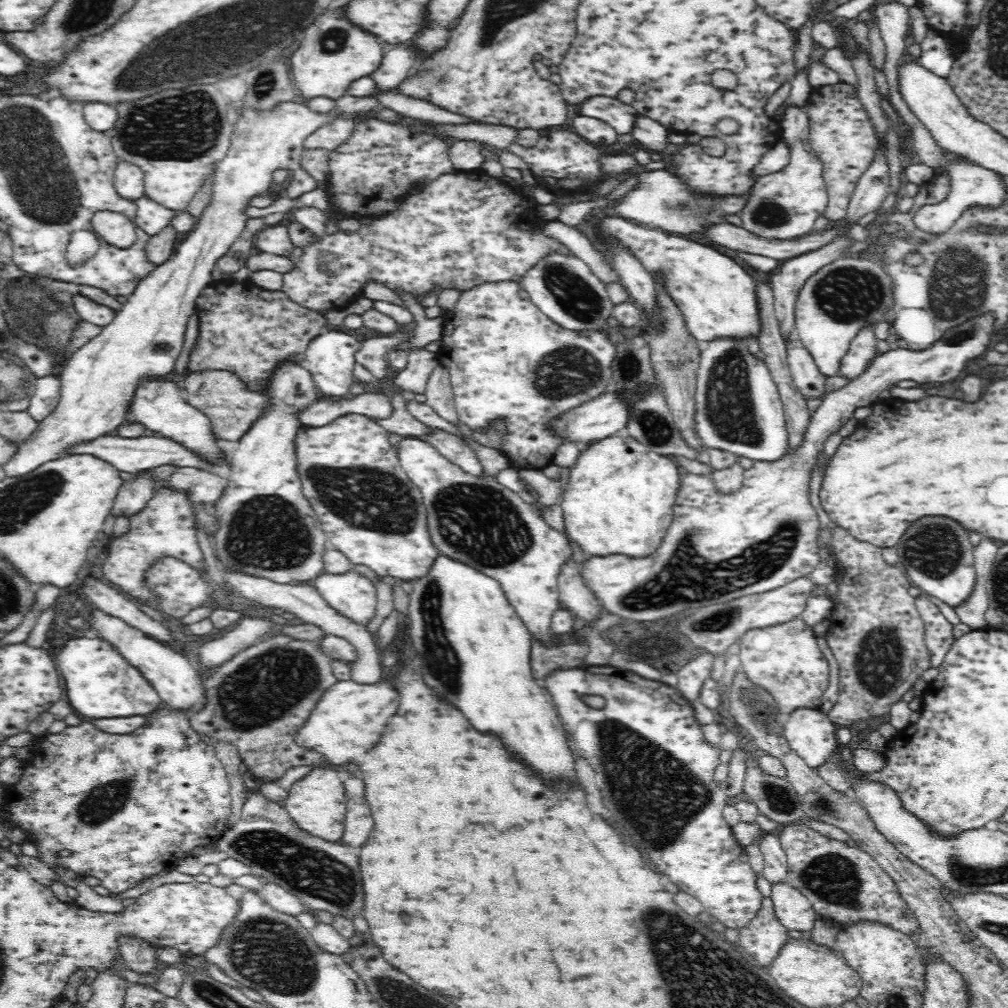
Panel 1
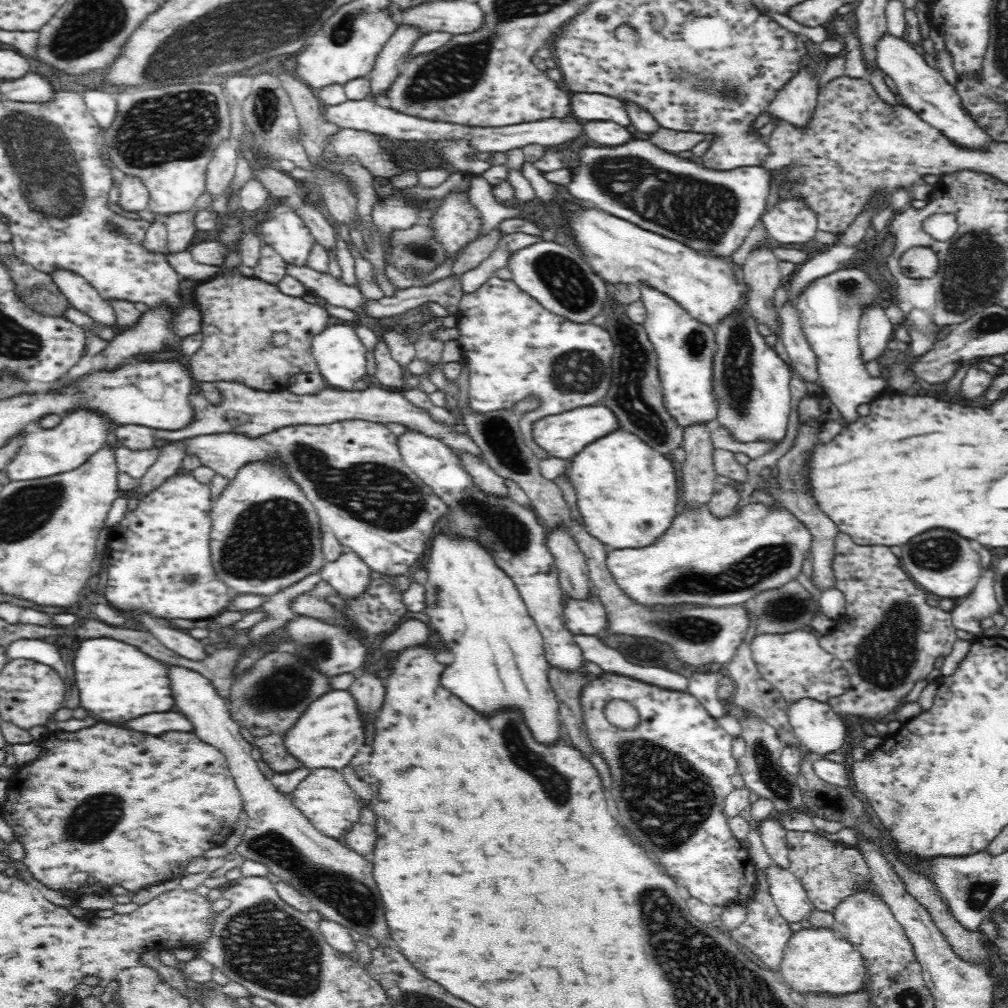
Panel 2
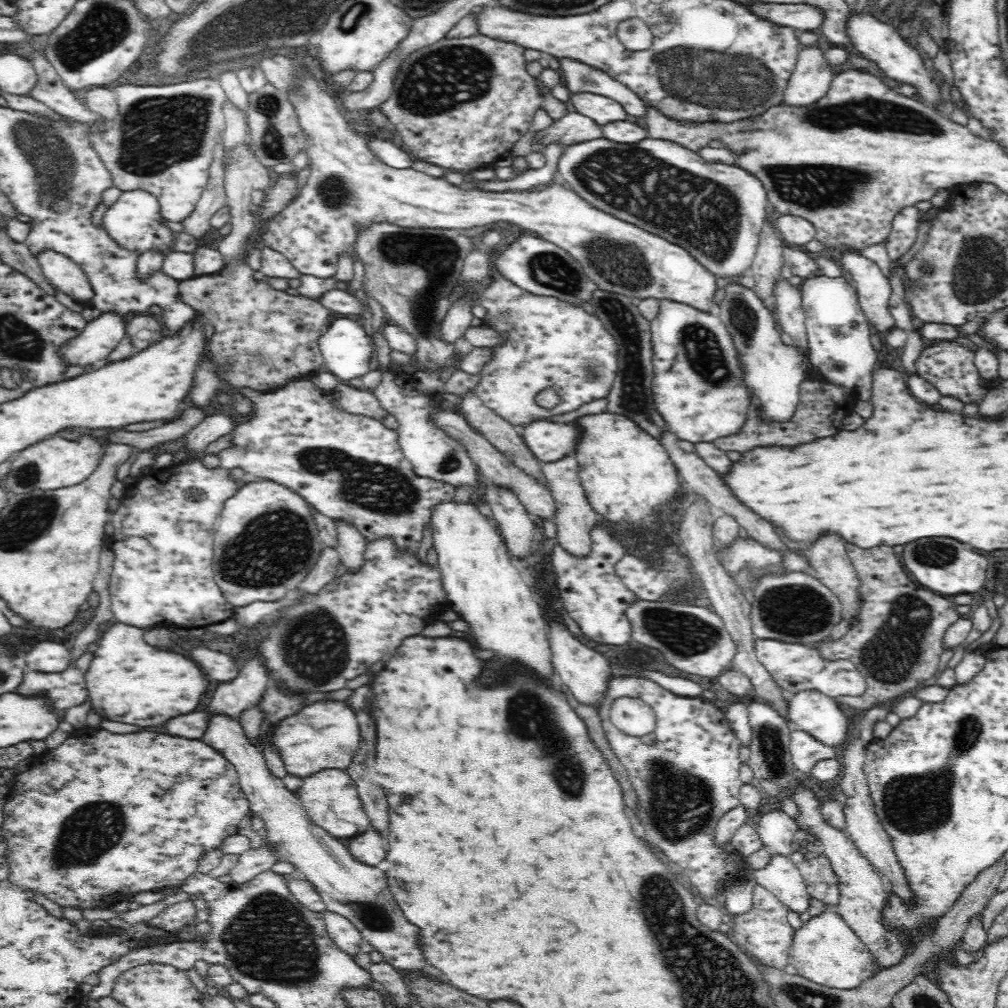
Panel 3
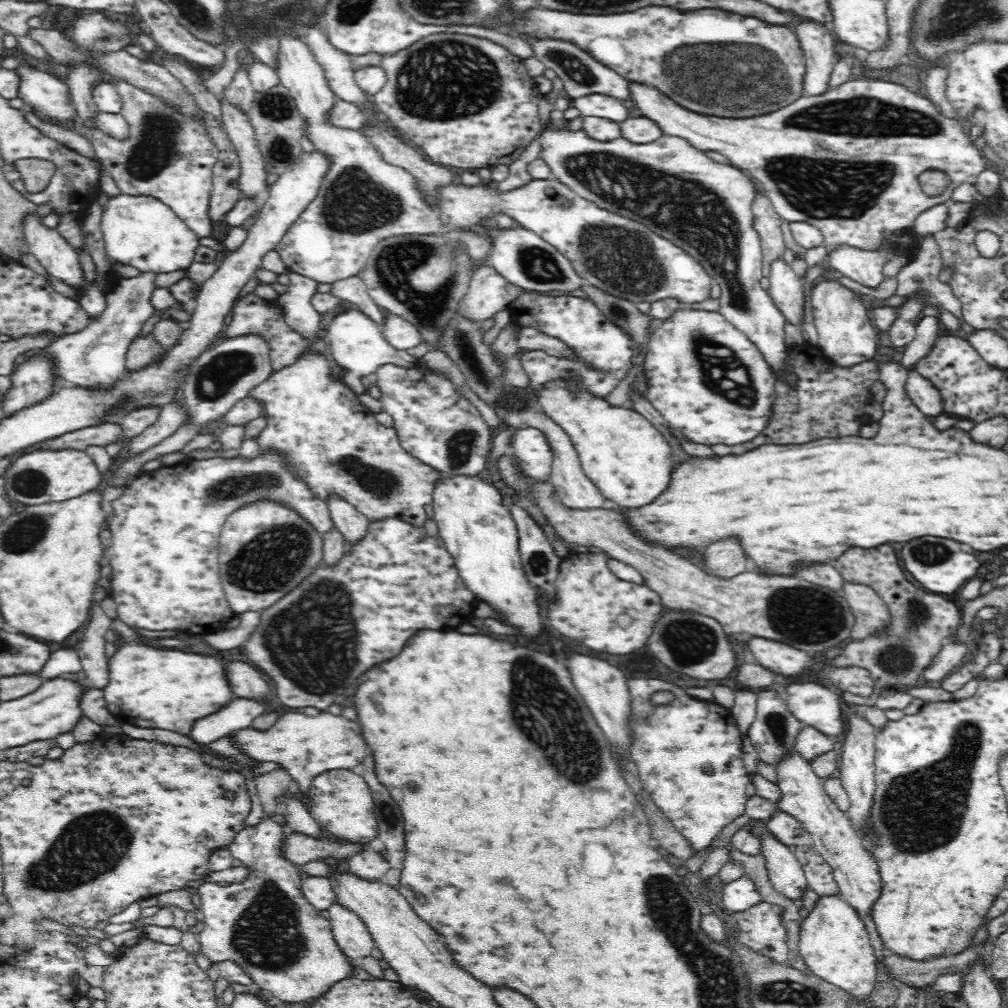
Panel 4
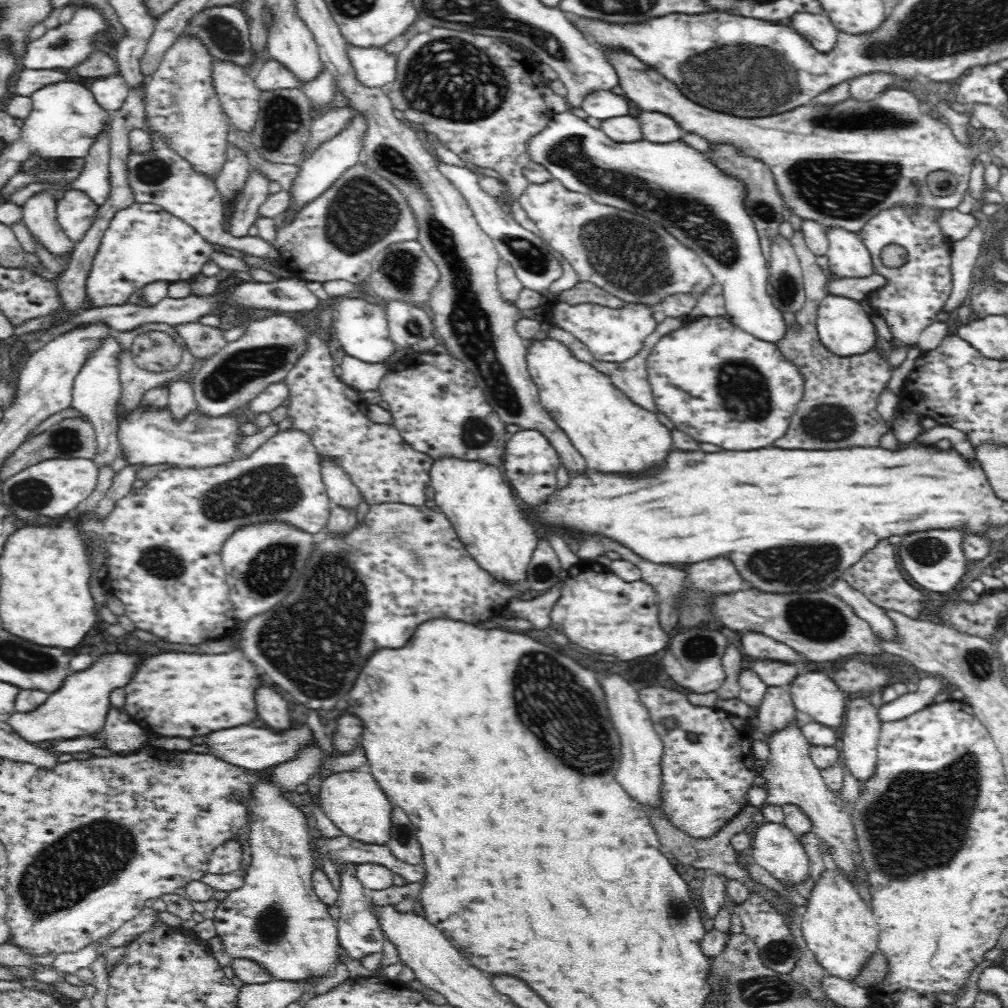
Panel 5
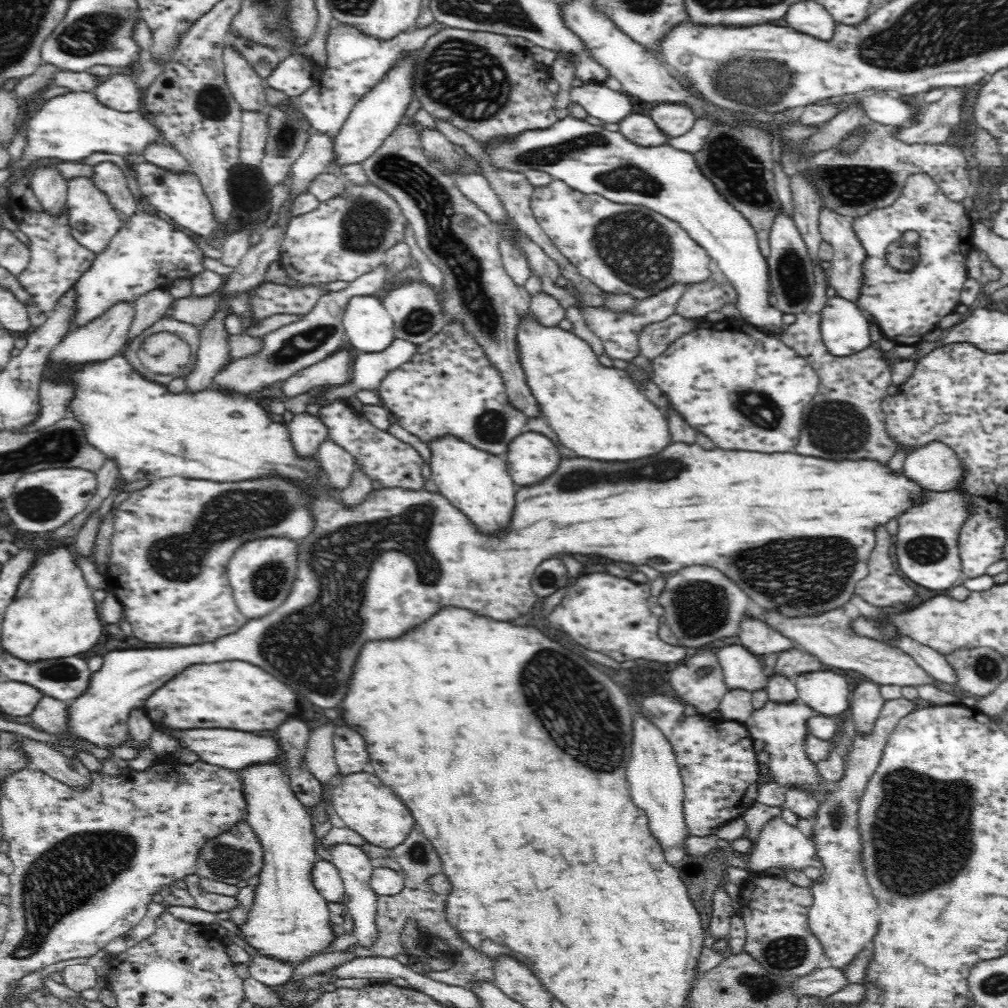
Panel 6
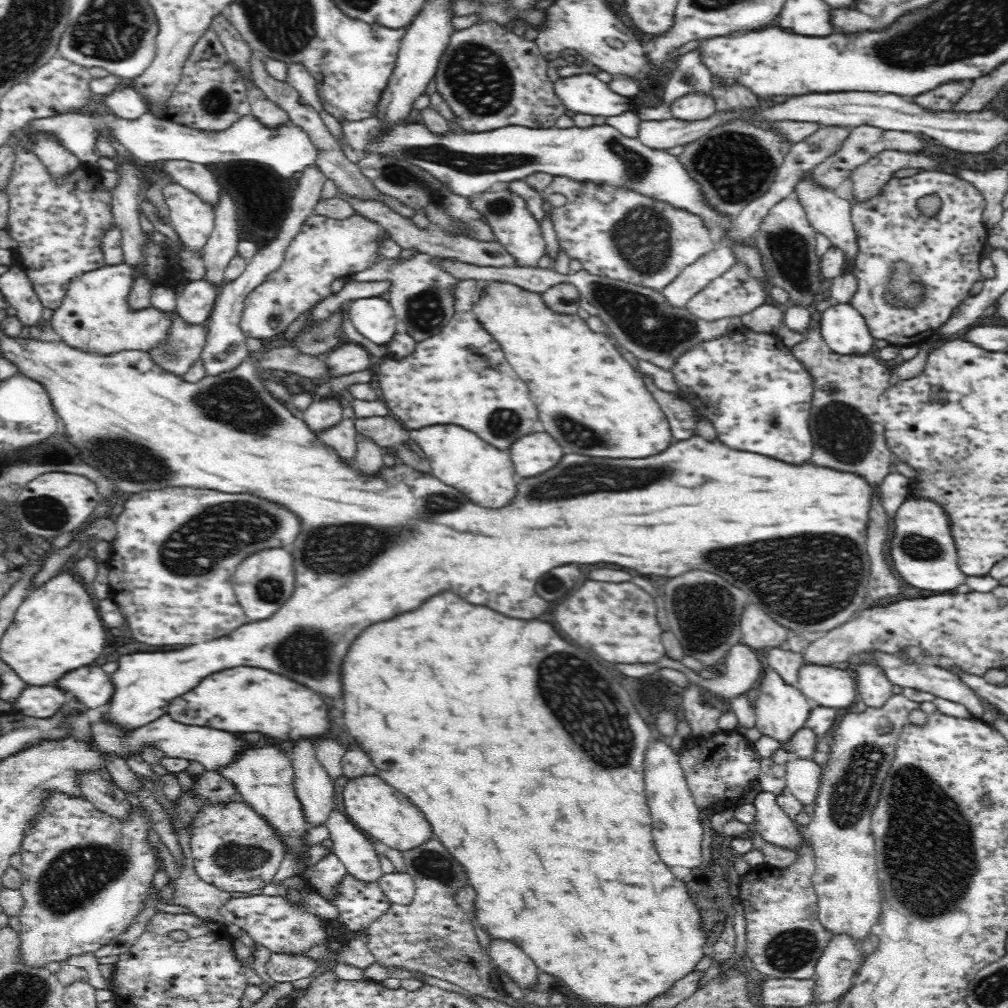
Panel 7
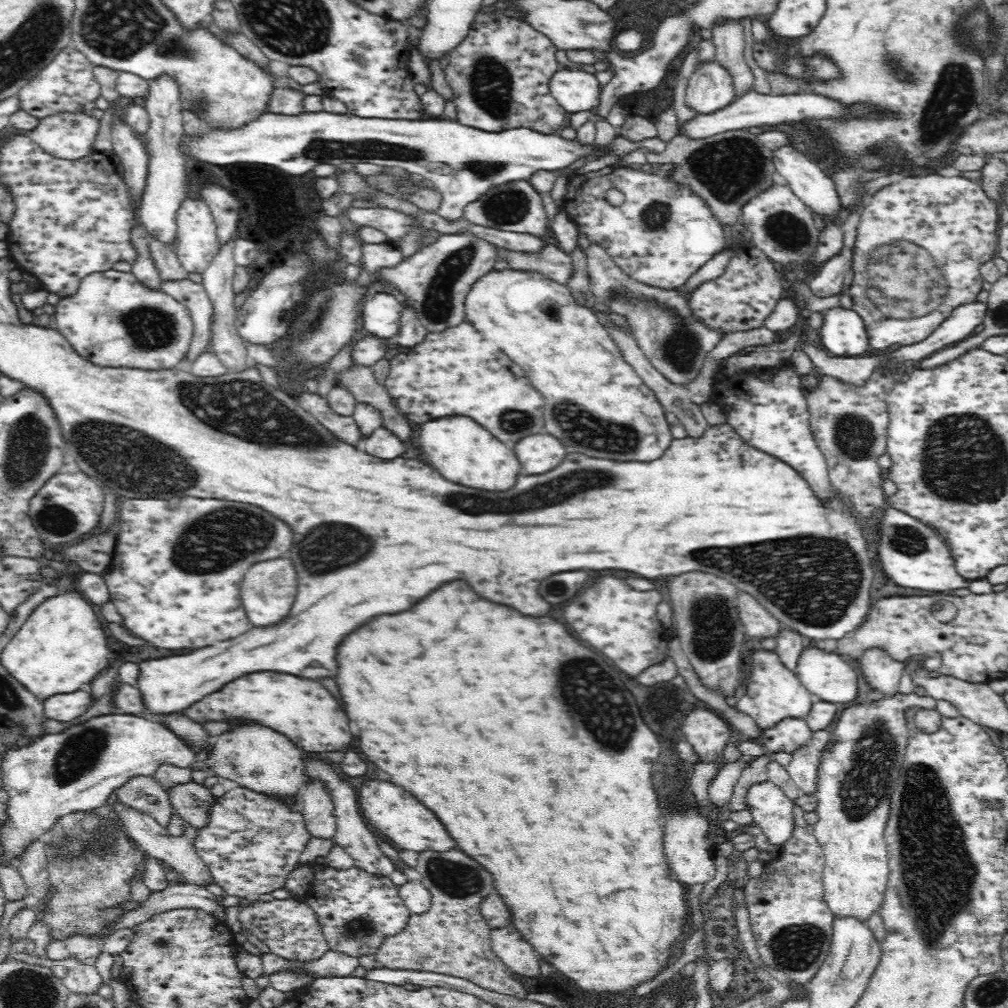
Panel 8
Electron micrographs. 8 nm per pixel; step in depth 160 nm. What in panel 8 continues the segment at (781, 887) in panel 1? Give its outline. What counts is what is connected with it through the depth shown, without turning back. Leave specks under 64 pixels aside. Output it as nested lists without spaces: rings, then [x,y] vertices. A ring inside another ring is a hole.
[[[772,781],[752,784],[745,795],[746,808],[752,813],[753,828],[760,829],[767,839],[776,847],[781,848],[785,842],[792,836],[794,828],[794,806],[793,800],[788,798],[780,786]]]

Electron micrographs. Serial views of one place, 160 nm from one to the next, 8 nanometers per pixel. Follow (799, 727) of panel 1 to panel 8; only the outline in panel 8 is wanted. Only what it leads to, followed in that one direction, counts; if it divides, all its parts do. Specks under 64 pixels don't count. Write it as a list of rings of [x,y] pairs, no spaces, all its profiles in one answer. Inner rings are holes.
[[[807,643],[795,672],[809,692],[825,702],[852,702],[858,696],[858,673],[852,660],[842,655],[836,656],[834,652],[822,650],[814,643]]]

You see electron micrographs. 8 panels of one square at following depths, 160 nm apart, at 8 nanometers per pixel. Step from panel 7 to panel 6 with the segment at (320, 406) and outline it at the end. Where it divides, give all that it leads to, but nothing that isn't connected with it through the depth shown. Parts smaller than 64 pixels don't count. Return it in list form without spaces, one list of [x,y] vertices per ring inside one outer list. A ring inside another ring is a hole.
[[[307,411],[296,413],[287,426],[290,440],[296,452],[302,456],[316,455],[322,441],[328,438],[325,424],[315,416],[308,416]]]

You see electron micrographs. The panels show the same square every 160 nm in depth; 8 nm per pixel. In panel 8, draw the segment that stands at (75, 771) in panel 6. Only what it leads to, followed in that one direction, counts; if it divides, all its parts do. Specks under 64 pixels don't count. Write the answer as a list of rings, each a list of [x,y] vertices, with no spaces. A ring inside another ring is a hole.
[[[117,803],[114,810],[116,810],[120,818],[122,818],[128,834],[136,840],[137,844],[140,844],[141,849],[154,858],[166,861],[181,875],[181,878],[183,878],[186,883],[196,884],[206,888],[211,884],[217,884],[210,869],[207,868],[205,862],[200,858],[200,855],[198,855],[198,850],[194,847],[198,830],[190,826],[189,823],[187,829],[181,836],[174,836],[168,833],[166,826],[162,826],[150,815],[140,813],[140,811],[136,809],[130,809],[130,807],[122,805],[122,803]]]

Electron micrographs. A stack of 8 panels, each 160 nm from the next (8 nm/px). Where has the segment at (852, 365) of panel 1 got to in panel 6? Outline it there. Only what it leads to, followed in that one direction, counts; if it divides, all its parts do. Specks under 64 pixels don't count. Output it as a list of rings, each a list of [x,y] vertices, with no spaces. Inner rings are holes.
[[[822,206],[819,212],[819,232],[828,245],[833,248],[833,257],[829,258],[831,268],[825,271],[828,286],[832,286],[842,297],[850,302],[855,302],[860,297],[860,282],[862,280],[862,266],[866,259],[866,251],[853,230],[851,218],[843,214],[837,214],[831,208]]]

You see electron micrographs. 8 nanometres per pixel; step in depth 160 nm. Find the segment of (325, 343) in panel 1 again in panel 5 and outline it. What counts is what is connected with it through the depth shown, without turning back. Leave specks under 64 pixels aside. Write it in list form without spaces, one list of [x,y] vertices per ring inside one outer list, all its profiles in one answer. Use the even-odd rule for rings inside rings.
[[[342,297],[337,308],[338,314],[335,314],[334,330],[336,330],[338,342],[342,344],[346,354],[372,365],[384,363],[388,356],[394,354],[397,346],[393,343],[387,330],[389,326],[387,325],[385,309],[378,305],[370,304],[370,302],[362,300],[362,298],[346,297]]]

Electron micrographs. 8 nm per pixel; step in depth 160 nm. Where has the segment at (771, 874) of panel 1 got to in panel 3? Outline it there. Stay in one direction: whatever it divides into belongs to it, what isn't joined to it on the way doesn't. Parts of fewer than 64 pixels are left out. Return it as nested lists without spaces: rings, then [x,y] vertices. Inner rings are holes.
[[[774,810],[764,814],[756,830],[759,839],[773,856],[781,855],[789,858],[793,854],[791,843],[799,827],[796,820],[784,811]]]

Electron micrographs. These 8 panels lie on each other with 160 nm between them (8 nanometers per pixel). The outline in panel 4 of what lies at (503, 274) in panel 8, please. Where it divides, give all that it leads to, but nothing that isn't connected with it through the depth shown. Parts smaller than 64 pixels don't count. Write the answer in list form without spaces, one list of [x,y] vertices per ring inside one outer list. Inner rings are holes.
[[[561,382],[546,384],[535,399],[535,403],[552,420],[556,421],[569,434],[577,452],[583,473],[592,481],[608,505],[618,509],[642,508],[654,502],[672,482],[672,472],[676,466],[671,448],[664,437],[639,412],[624,406],[612,406],[606,398],[597,398],[578,392],[571,394]]]

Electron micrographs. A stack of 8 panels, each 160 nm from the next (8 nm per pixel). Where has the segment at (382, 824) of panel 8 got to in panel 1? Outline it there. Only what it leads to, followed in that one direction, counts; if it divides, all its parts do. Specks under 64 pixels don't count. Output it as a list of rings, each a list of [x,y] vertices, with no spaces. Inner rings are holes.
[[[328,766],[313,767],[312,772],[292,784],[286,798],[279,804],[300,829],[322,841],[337,843],[344,832],[345,800],[342,784],[340,776],[334,770],[328,770]]]

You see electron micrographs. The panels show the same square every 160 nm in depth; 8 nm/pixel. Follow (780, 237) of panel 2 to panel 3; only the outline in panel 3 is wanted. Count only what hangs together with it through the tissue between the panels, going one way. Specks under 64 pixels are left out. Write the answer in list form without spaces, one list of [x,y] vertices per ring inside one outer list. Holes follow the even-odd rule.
[[[779,213],[774,216],[776,232],[786,244],[805,246],[817,239],[817,231],[812,221],[792,213]]]

